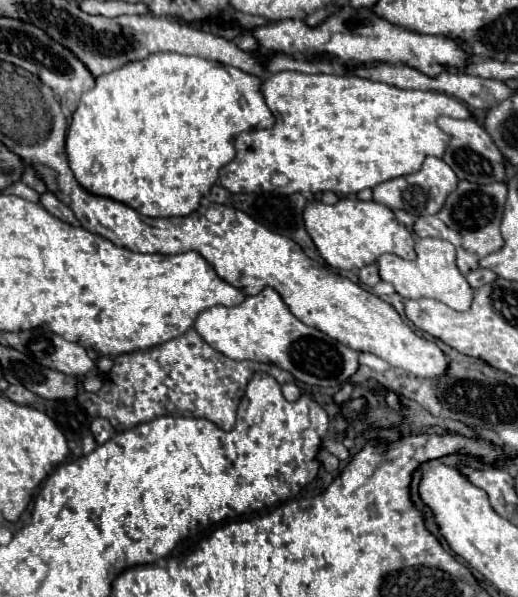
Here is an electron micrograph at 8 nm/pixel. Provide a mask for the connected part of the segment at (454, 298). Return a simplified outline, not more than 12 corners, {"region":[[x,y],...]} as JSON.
{"region":[[427,237],[415,261],[377,259],[381,279],[405,299],[431,297],[467,311],[473,289],[455,247]]}

